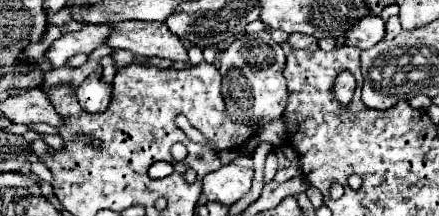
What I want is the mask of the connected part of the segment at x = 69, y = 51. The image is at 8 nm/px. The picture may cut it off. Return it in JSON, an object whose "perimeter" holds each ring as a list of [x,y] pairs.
{"perimeter":[[[83,23],[83,27],[79,31],[61,35],[49,47],[47,59],[51,61],[53,67],[63,67],[69,57],[73,57],[77,53],[89,55],[93,49],[103,45],[109,39],[111,31],[113,31],[111,25],[89,25],[89,23]]]}

